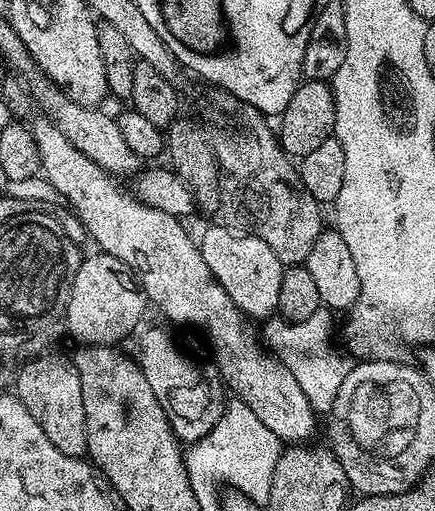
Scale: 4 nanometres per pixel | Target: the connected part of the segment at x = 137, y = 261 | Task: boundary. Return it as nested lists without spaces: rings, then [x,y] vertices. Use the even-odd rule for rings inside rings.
[[[36,116],[36,119],[33,122],[30,122],[30,133],[32,135],[32,139],[34,140],[34,144],[38,148],[38,156],[40,157],[40,168],[42,174],[45,178],[48,178],[50,184],[54,184],[58,191],[61,192],[62,196],[65,197],[67,205],[74,211],[77,216],[82,220],[82,224],[88,230],[89,239],[94,243],[97,242],[99,249],[103,251],[105,254],[109,254],[110,256],[114,256],[118,260],[122,260],[122,264],[126,264],[126,268],[131,270],[133,274],[136,276],[137,282],[140,283],[140,288],[144,292],[145,299],[149,303],[152,302],[157,306],[158,309],[161,310],[162,313],[165,314],[166,317],[169,318],[172,322],[177,322],[180,326],[193,326],[196,330],[201,330],[202,333],[208,337],[208,346],[212,349],[212,358],[211,361],[214,363],[216,367],[216,373],[220,375],[225,387],[229,391],[232,390],[237,399],[239,401],[244,402],[246,404],[246,408],[250,408],[250,412],[254,412],[254,416],[258,416],[258,420],[262,420],[262,424],[266,424],[266,428],[270,428],[270,432],[274,432],[274,436],[278,436],[280,438],[281,443],[284,444],[304,444],[309,441],[308,438],[312,433],[316,430],[316,421],[318,421],[318,415],[315,410],[312,409],[312,405],[310,404],[310,400],[306,400],[306,392],[302,392],[302,384],[298,384],[298,380],[294,380],[294,374],[290,372],[288,368],[286,368],[284,362],[281,362],[279,358],[276,357],[275,353],[267,345],[263,346],[262,343],[256,339],[256,334],[251,330],[248,325],[250,325],[249,319],[239,310],[234,304],[234,300],[230,300],[230,296],[226,292],[226,288],[222,288],[222,284],[220,283],[215,276],[210,272],[210,268],[206,268],[206,262],[202,260],[202,254],[200,252],[199,245],[194,241],[194,238],[191,238],[190,235],[184,231],[185,223],[181,221],[181,219],[175,218],[174,216],[170,216],[166,212],[158,212],[158,208],[150,208],[146,204],[142,204],[136,199],[135,193],[123,190],[122,187],[119,186],[117,179],[113,177],[113,175],[109,174],[107,170],[103,170],[101,166],[98,164],[94,164],[94,160],[88,159],[85,155],[82,154],[78,150],[78,148],[74,148],[74,145],[64,136],[61,132],[58,132],[58,128],[54,128],[54,124],[49,118],[43,116]]]

